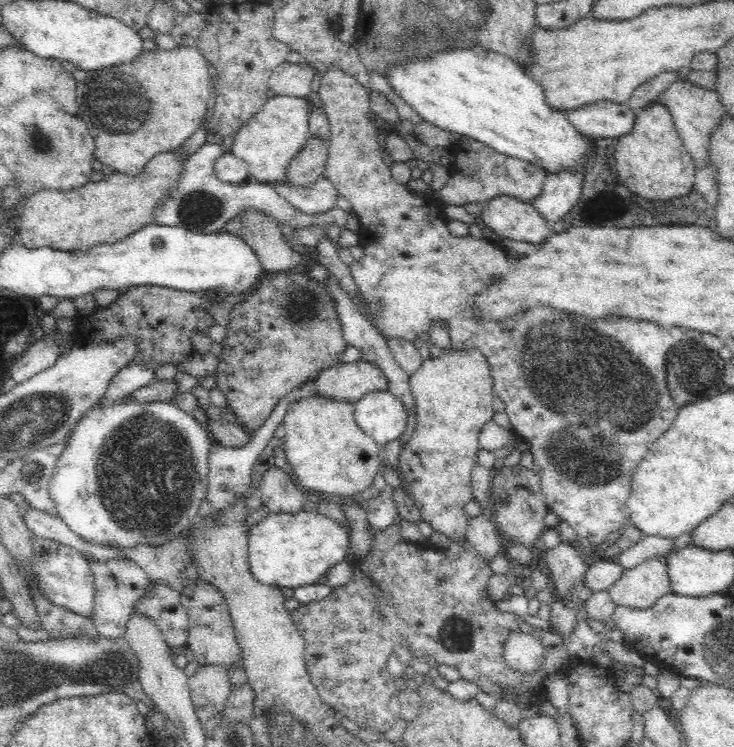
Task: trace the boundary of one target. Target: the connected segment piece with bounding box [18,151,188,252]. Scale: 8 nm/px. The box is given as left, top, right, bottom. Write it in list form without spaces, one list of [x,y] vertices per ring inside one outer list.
[[[175,152],[156,154],[148,162],[145,169],[137,175],[130,176],[114,171],[105,176],[95,176],[85,185],[68,189],[42,189],[27,198],[25,208],[18,220],[19,242],[26,248],[38,248],[49,246],[58,250],[70,252],[88,252],[96,244],[114,244],[120,242],[134,231],[144,225],[153,222],[153,210],[167,197],[167,194],[175,187],[177,178],[181,176],[181,170],[188,160],[187,156],[179,157]]]

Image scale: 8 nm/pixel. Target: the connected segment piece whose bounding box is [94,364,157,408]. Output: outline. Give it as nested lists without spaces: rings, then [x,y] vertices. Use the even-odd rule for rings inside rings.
[[[138,364],[124,366],[114,376],[108,391],[94,408],[96,406],[104,406],[104,404],[114,404],[116,400],[120,400],[120,398],[139,390],[142,386],[148,385],[152,380],[156,379],[156,374],[148,366],[139,366]]]

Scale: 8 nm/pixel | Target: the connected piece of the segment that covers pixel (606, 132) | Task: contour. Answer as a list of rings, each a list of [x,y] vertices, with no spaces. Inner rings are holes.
[[[596,101],[568,112],[568,120],[576,130],[593,139],[624,136],[634,128],[636,116],[627,101]]]

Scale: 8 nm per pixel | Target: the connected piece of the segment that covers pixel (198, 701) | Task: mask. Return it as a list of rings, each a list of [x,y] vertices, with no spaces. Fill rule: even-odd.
[[[202,665],[187,680],[187,685],[189,695],[192,699],[192,705],[194,705],[196,717],[198,717],[200,724],[204,724],[218,713],[222,714],[231,689],[228,669],[224,669],[224,667],[220,667],[220,665]]]

